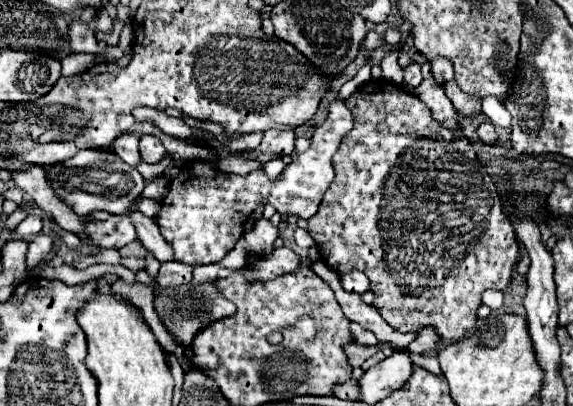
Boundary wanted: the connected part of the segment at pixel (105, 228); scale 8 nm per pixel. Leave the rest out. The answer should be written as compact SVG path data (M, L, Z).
M117 215L109 217L107 221L95 221L95 219L85 221L85 235L91 245L103 249L105 247L121 249L137 239L133 223L127 217L117 217Z

